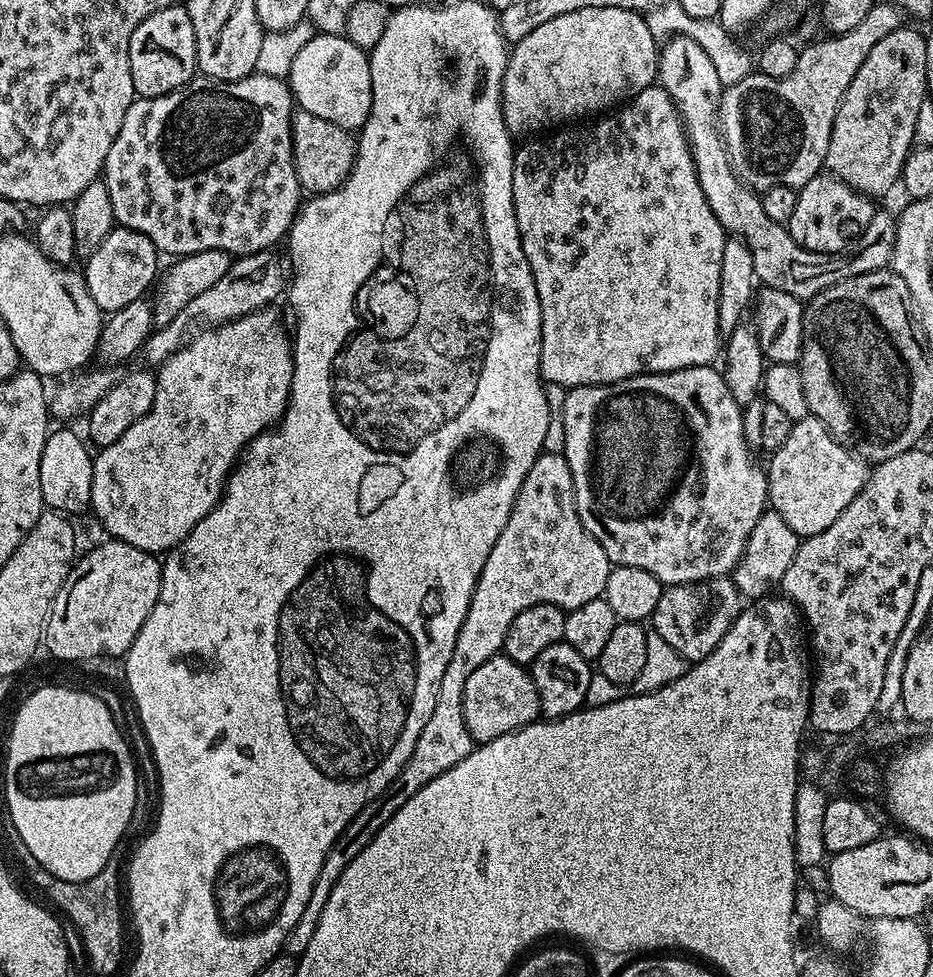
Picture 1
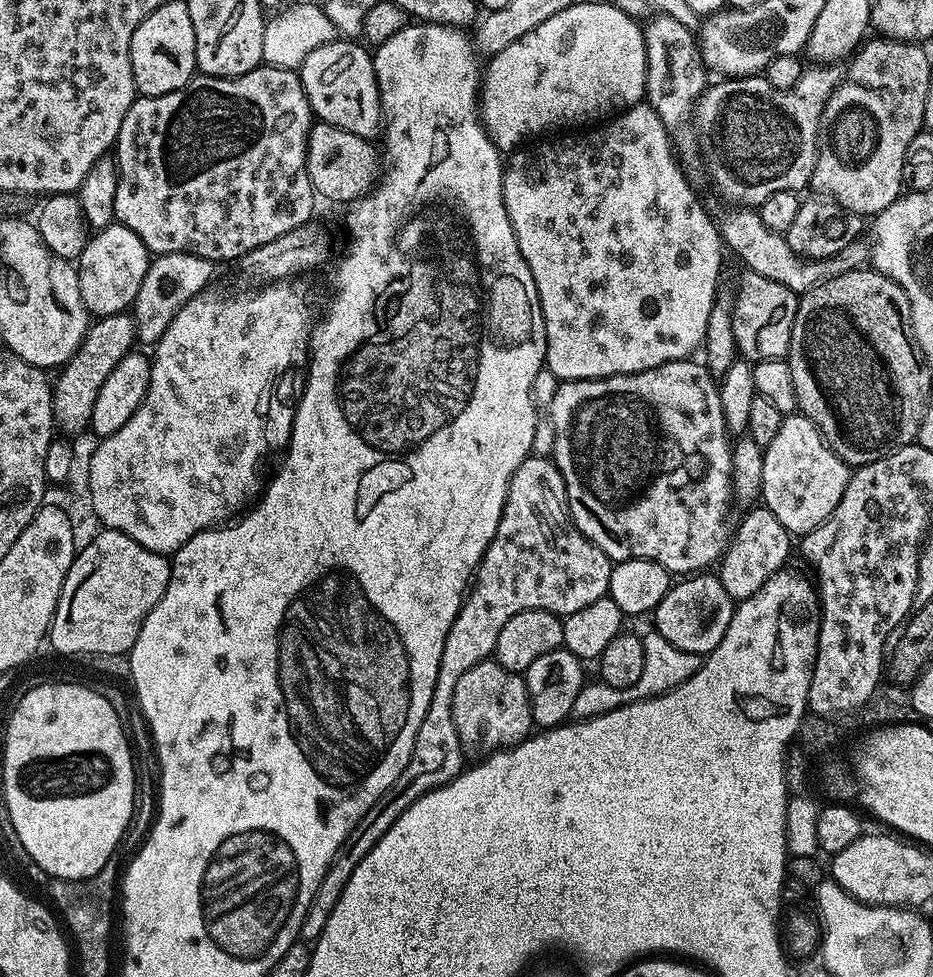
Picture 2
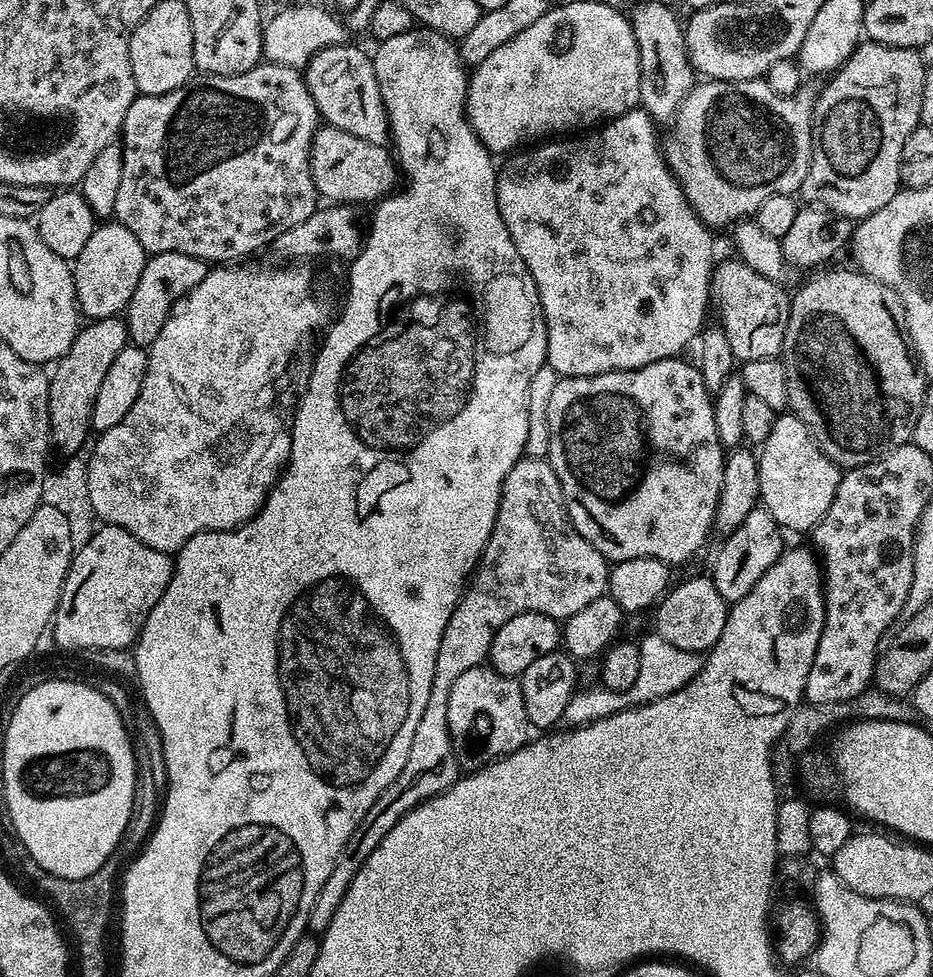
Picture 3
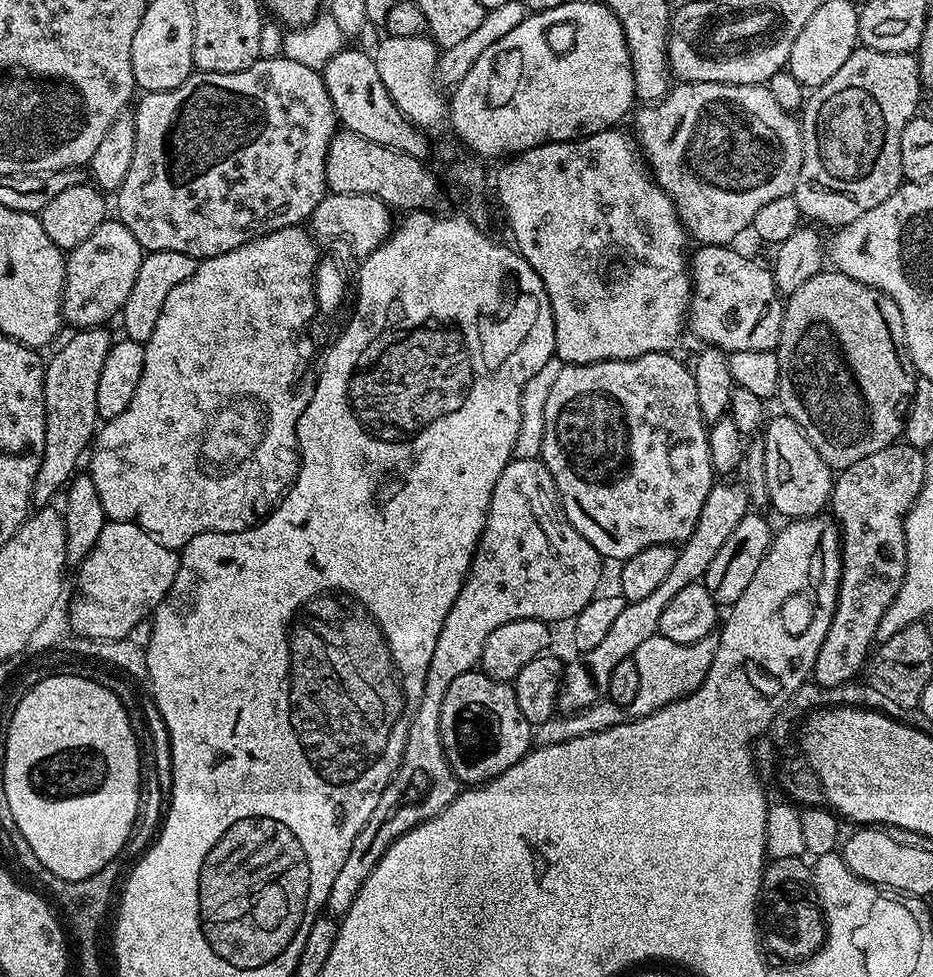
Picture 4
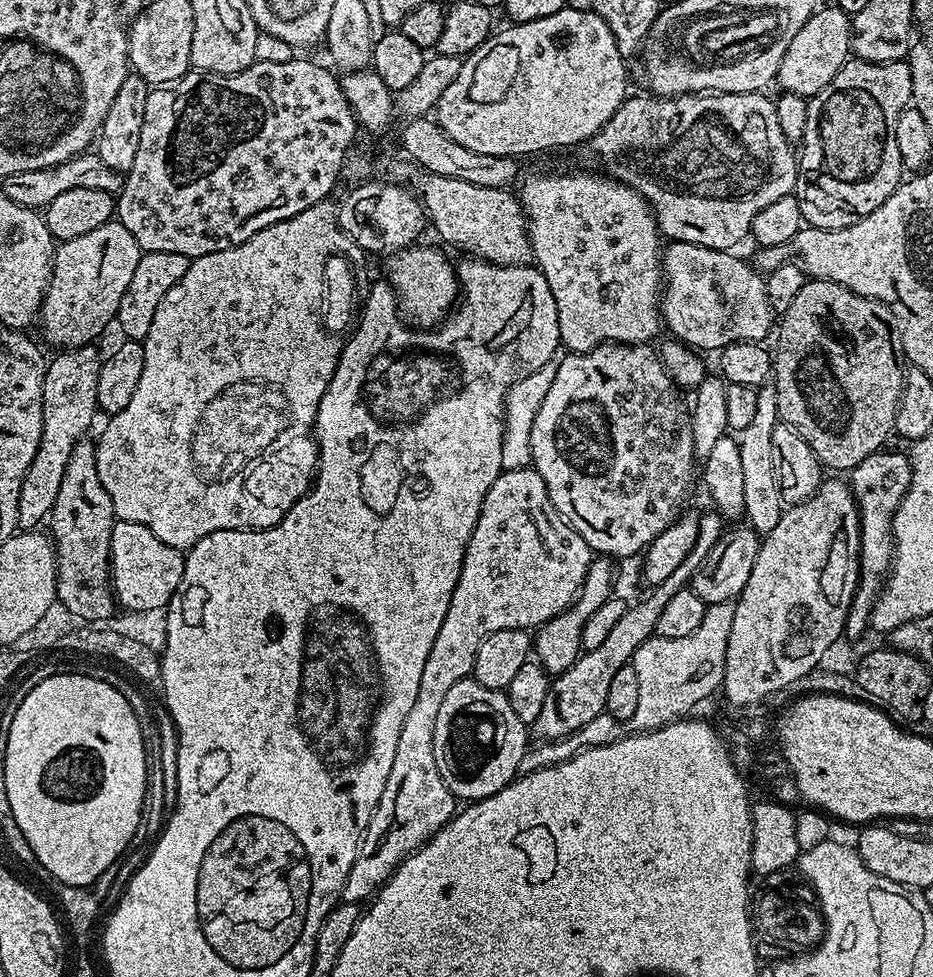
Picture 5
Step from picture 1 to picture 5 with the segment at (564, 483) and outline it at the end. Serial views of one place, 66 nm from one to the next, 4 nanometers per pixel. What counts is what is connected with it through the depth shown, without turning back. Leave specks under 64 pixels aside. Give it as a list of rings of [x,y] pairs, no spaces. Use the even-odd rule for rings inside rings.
[[[529,466],[501,471],[500,476],[494,478],[494,486],[486,490],[478,522],[470,534],[460,577],[454,586],[446,618],[442,618],[442,630],[438,630],[438,638],[434,638],[434,646],[430,646],[426,666],[422,666],[418,696],[414,698],[414,706],[410,706],[410,714],[406,714],[406,722],[402,722],[398,746],[394,750],[394,766],[390,766],[390,778],[386,778],[386,790],[382,790],[382,798],[360,838],[354,866],[350,866],[350,874],[346,874],[346,882],[340,891],[343,903],[363,905],[371,901],[380,885],[392,876],[392,871],[412,852],[418,851],[434,833],[442,830],[442,826],[450,823],[458,811],[456,796],[450,794],[446,782],[442,782],[442,774],[438,774],[438,766],[434,762],[434,718],[438,718],[446,690],[450,690],[454,682],[471,677],[478,646],[482,646],[491,632],[515,628],[535,630],[565,612],[580,595],[580,587],[584,585],[593,559],[594,553],[586,538],[574,531],[562,514],[558,514],[554,502],[550,502],[546,482],[542,482],[542,474],[538,474],[535,468]]]

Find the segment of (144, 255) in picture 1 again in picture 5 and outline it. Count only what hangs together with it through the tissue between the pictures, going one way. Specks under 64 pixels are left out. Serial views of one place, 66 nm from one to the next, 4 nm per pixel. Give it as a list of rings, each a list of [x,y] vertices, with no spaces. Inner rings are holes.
[[[109,222],[98,226],[98,230],[90,230],[90,234],[81,234],[79,238],[70,238],[63,241],[55,249],[52,257],[52,277],[48,279],[48,288],[44,292],[44,305],[40,307],[40,315],[38,317],[38,328],[44,331],[44,336],[52,344],[57,344],[55,347],[60,350],[69,348],[82,348],[96,342],[96,339],[103,334],[108,328],[108,323],[111,325],[116,318],[116,311],[122,302],[122,294],[126,294],[126,286],[130,286],[130,278],[134,278],[134,269],[138,266],[141,258],[141,250],[138,242],[134,242],[134,234],[130,234],[130,230],[126,230],[126,226],[122,226],[119,222]]]

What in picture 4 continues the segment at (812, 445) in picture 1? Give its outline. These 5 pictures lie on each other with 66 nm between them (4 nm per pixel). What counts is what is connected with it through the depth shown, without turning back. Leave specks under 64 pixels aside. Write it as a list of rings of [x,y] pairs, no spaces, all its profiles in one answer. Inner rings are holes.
[[[777,414],[773,420],[771,417],[763,429],[762,443],[769,505],[773,509],[776,507],[784,518],[794,520],[823,513],[832,495],[834,472],[820,457],[818,450],[810,446],[798,422],[783,414]]]

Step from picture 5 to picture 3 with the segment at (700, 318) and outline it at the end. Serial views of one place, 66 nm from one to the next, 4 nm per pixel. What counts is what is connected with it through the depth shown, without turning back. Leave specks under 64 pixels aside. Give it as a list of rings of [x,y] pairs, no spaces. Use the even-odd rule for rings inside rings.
[[[739,258],[724,260],[712,270],[710,304],[717,312],[720,329],[730,341],[737,361],[776,358],[784,351],[786,326],[792,305],[789,293],[783,292],[781,285],[770,278],[762,278],[758,270],[750,270]]]

